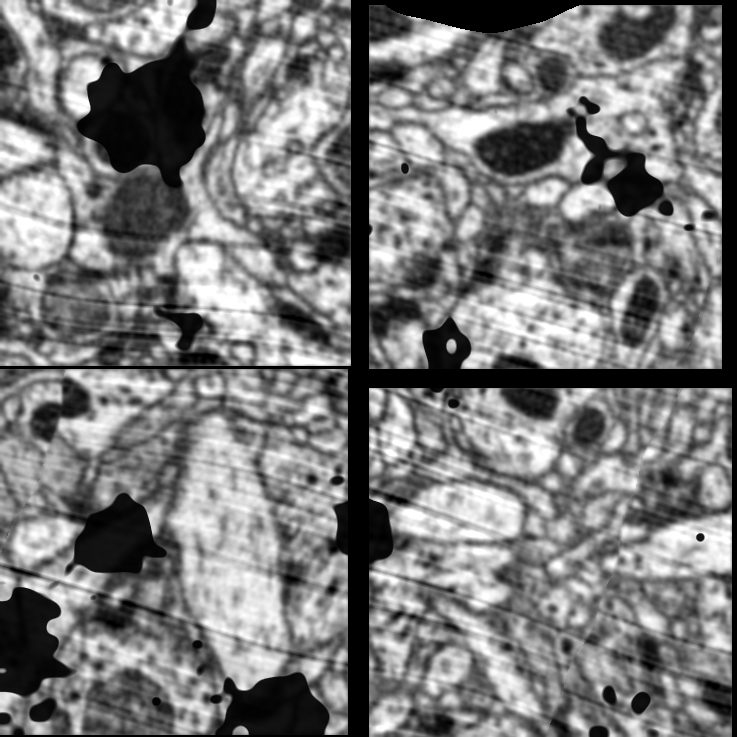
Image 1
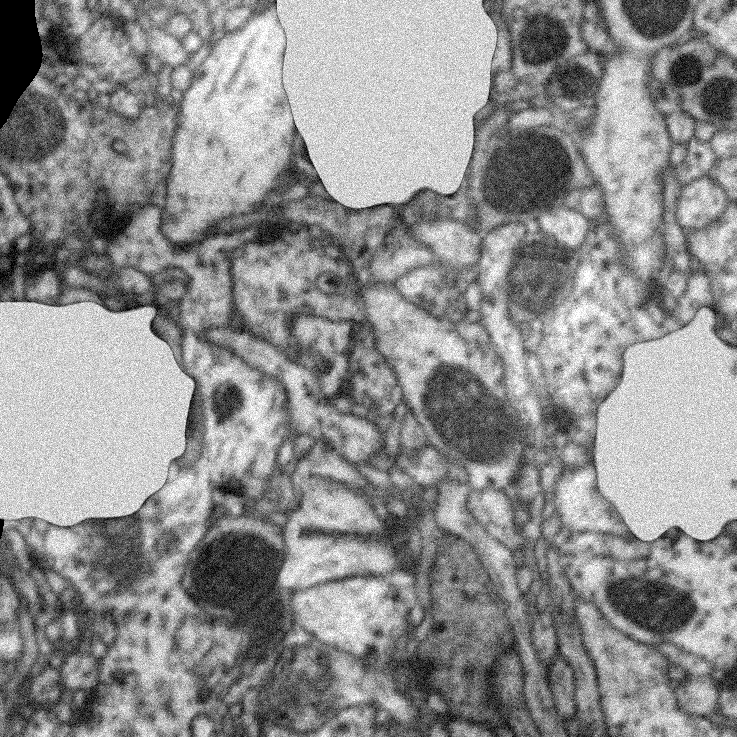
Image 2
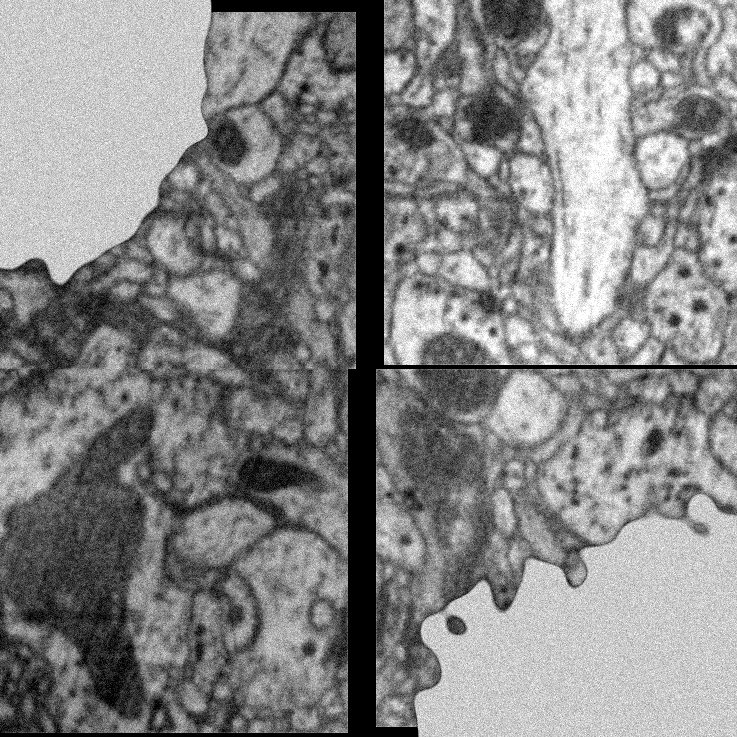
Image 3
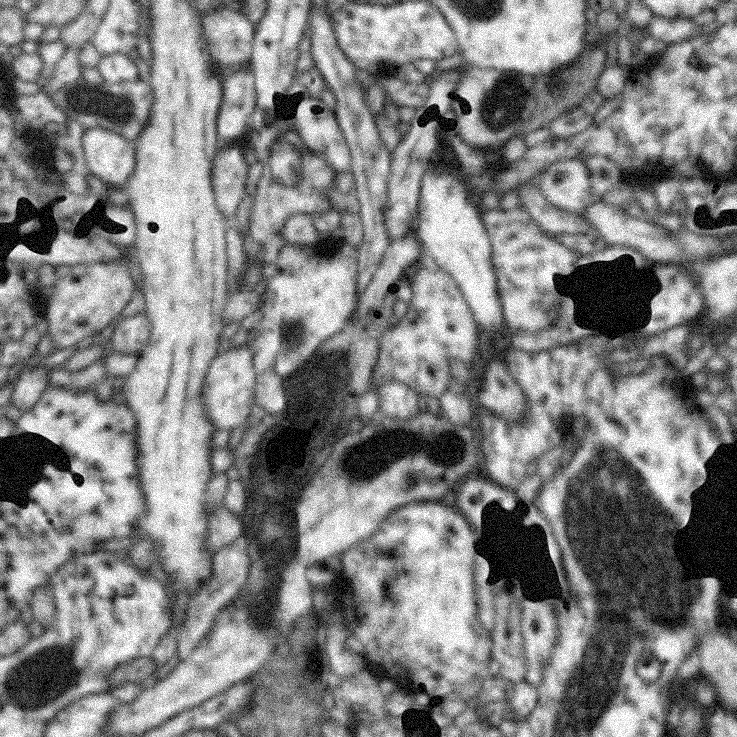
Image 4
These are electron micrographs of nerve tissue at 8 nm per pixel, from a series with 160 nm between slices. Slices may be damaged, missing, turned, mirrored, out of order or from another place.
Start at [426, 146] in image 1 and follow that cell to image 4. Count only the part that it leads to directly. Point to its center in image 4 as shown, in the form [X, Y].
[110, 156]

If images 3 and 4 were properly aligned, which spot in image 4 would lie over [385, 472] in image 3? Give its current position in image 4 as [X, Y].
[350, 441]

